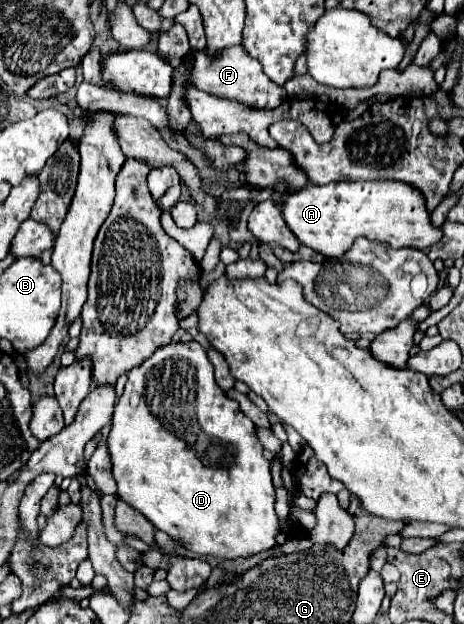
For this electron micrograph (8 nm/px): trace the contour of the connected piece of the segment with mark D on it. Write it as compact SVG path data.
M197 341L189 343L169 343L165 347L159 347L147 363L131 369L127 373L127 385L125 393L115 405L113 413L113 429L107 439L107 449L113 461L113 477L117 481L117 497L129 503L133 509L143 513L159 531L167 533L173 541L181 543L187 551L193 551L203 557L215 557L215 559L237 559L237 557L253 557L259 553L265 553L277 545L275 537L279 533L279 517L275 513L275 487L271 481L271 465L263 457L263 445L259 443L255 435L255 425L251 419L247 419L237 403L225 395L225 391L215 383L213 377L213 365L207 359L205 349Z

